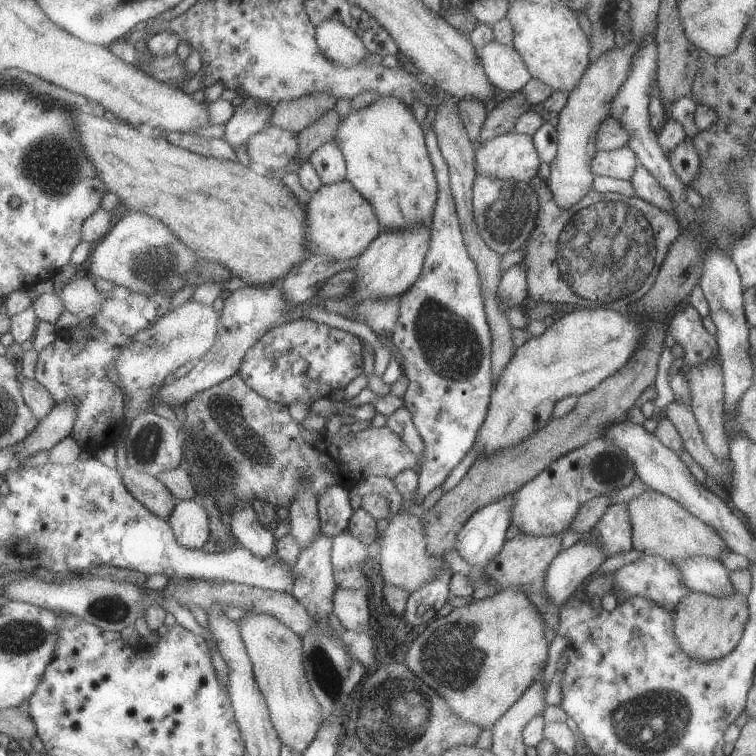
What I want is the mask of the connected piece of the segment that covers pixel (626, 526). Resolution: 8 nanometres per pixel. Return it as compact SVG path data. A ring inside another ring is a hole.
M626 504L609 505L593 529L581 536L580 540L596 542L608 559L615 554L631 551L632 532Z

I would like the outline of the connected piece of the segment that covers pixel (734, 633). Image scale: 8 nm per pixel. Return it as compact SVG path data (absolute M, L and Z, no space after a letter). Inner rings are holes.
M691 591L675 610L675 634L686 655L700 661L714 661L726 657L741 642L745 627L750 621L747 596L735 591L727 597L716 597Z

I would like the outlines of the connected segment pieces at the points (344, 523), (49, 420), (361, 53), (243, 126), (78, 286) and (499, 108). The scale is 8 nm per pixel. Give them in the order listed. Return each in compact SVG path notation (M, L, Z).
M336 484L319 498L323 521L323 536L333 542L340 534L347 532L353 516L350 504L351 491L348 486Z
M71 402L58 403L39 428L19 448L19 457L32 456L40 450L50 450L73 436L79 411Z
M327 19L317 28L317 38L324 55L346 67L367 61L371 55L363 46L362 40L342 21Z
M252 98L237 108L236 115L226 124L225 140L234 148L248 144L250 138L271 127L275 114L272 103L266 103Z
M92 275L73 278L60 294L67 311L82 320L92 319L102 310L103 297Z
M522 92L512 93L506 101L498 101L496 108L485 119L479 144L493 140L495 137L514 132L516 120L532 109Z

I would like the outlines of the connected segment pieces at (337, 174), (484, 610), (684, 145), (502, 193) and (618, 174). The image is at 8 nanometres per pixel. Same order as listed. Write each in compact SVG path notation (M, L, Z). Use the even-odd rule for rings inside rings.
M334 141L325 143L311 157L311 162L322 176L324 185L347 181L347 158Z
M500 589L500 591L492 597L472 601L470 605L463 608L454 608L448 616L435 618L428 628L420 634L411 644L407 654L405 655L405 666L417 677L420 681L424 680L427 686L434 688L437 694L442 696L445 704L452 710L452 713L459 717L462 721L472 725L480 726L482 729L489 729L524 695L524 692L534 683L534 680L540 678L542 670L546 666L548 655L548 642L544 636L543 618L535 608L535 605L519 590L519 589Z
M687 138L681 141L676 148L667 154L675 174L686 186L696 179L699 174L701 157L697 149L693 146L692 139Z
M478 175L473 185L473 216L486 245L498 255L518 251L527 244L536 227L539 199L528 183Z
M628 146L612 151L598 151L591 163L592 173L622 181L631 181L639 159Z

